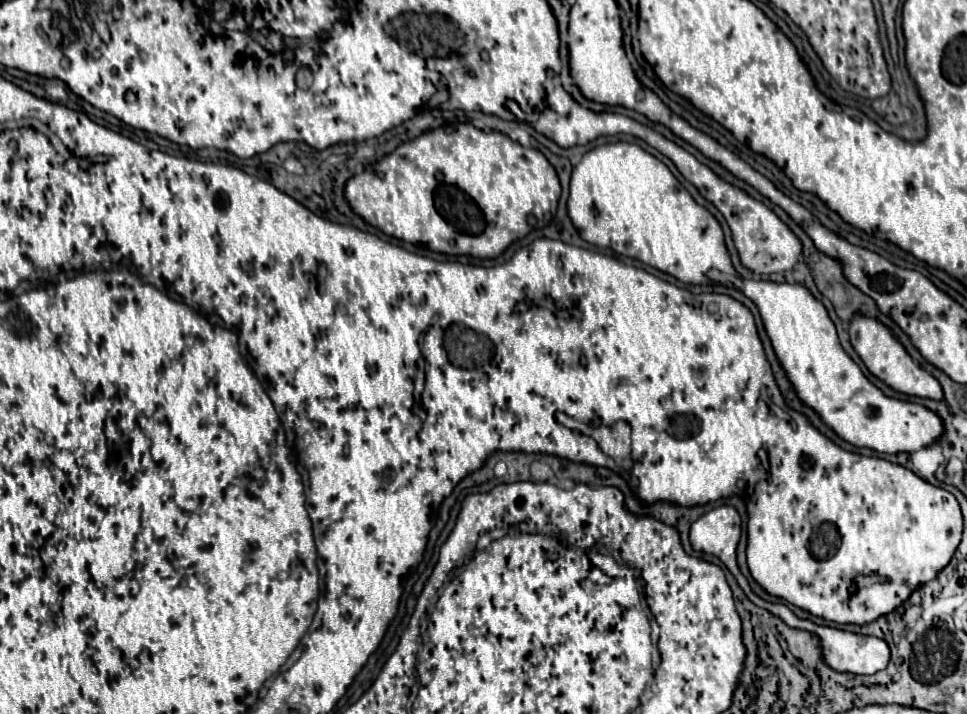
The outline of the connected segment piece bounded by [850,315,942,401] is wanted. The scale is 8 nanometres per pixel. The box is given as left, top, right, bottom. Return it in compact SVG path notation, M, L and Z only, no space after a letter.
M856 315L850 325L850 343L852 343L854 351L858 353L858 357L864 361L864 365L868 367L868 371L874 377L878 377L880 381L884 381L886 385L890 385L894 391L904 393L904 395L914 395L914 397L928 397L934 401L942 399L940 383L928 371L916 367L912 363L910 355L906 353L906 349L892 335L892 331L888 327L884 327L882 323L878 323L876 319Z

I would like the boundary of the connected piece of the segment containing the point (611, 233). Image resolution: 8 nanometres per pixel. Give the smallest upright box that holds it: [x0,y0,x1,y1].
[568,143,736,283]

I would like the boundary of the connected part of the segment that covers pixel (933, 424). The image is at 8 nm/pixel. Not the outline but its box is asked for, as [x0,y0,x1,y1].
[744,281,942,453]

